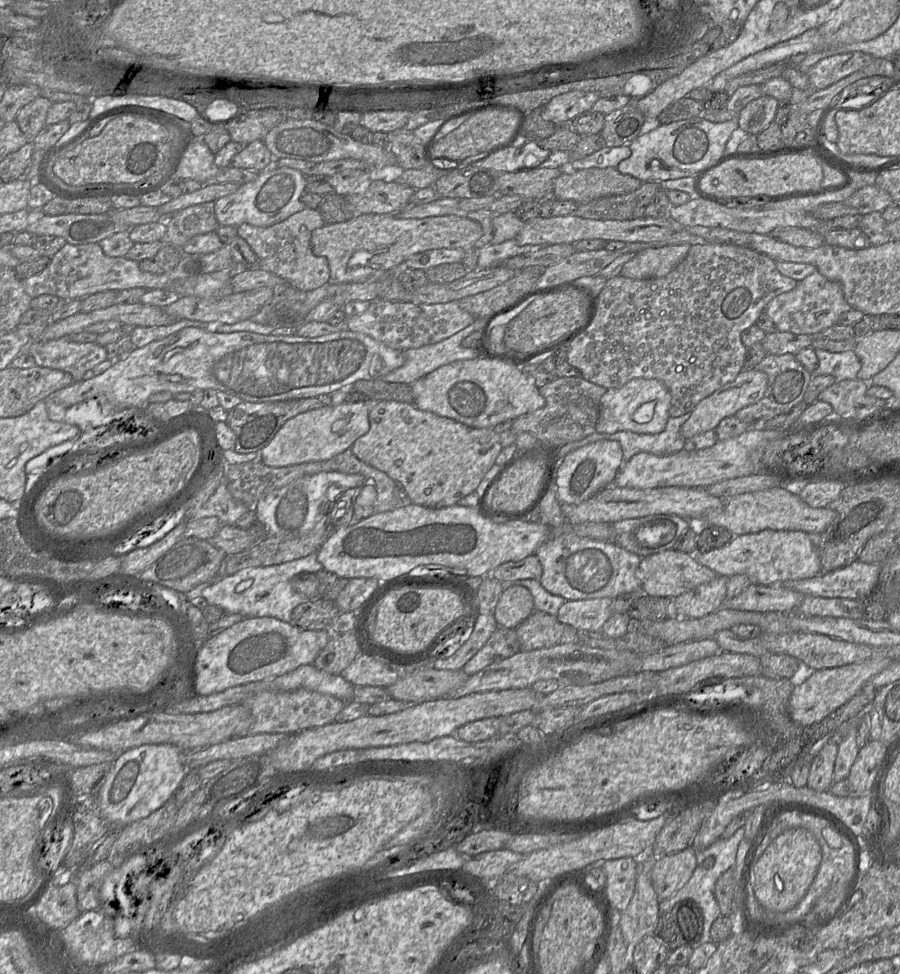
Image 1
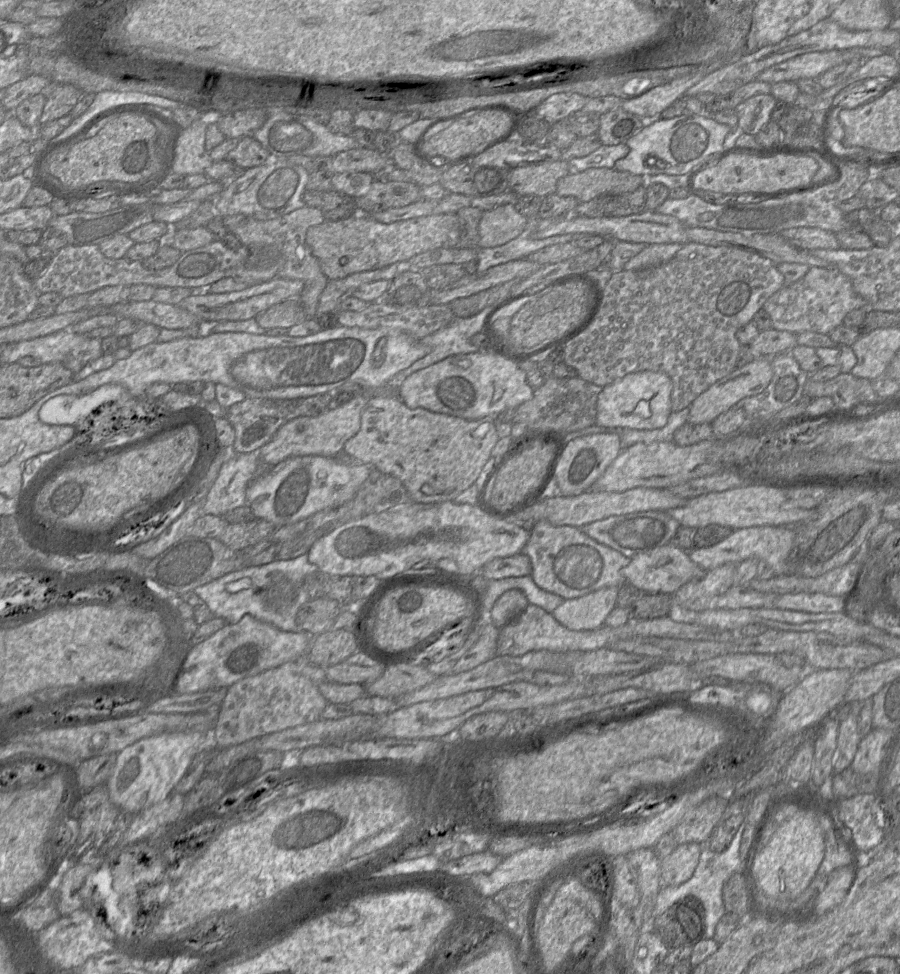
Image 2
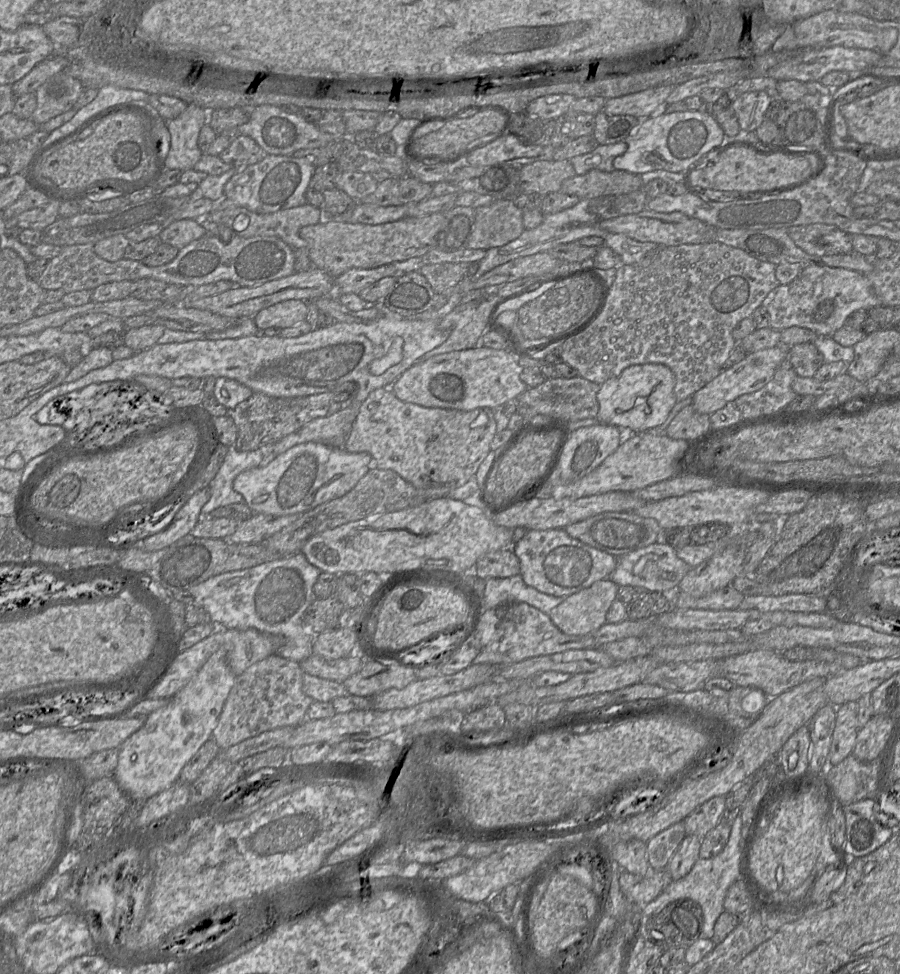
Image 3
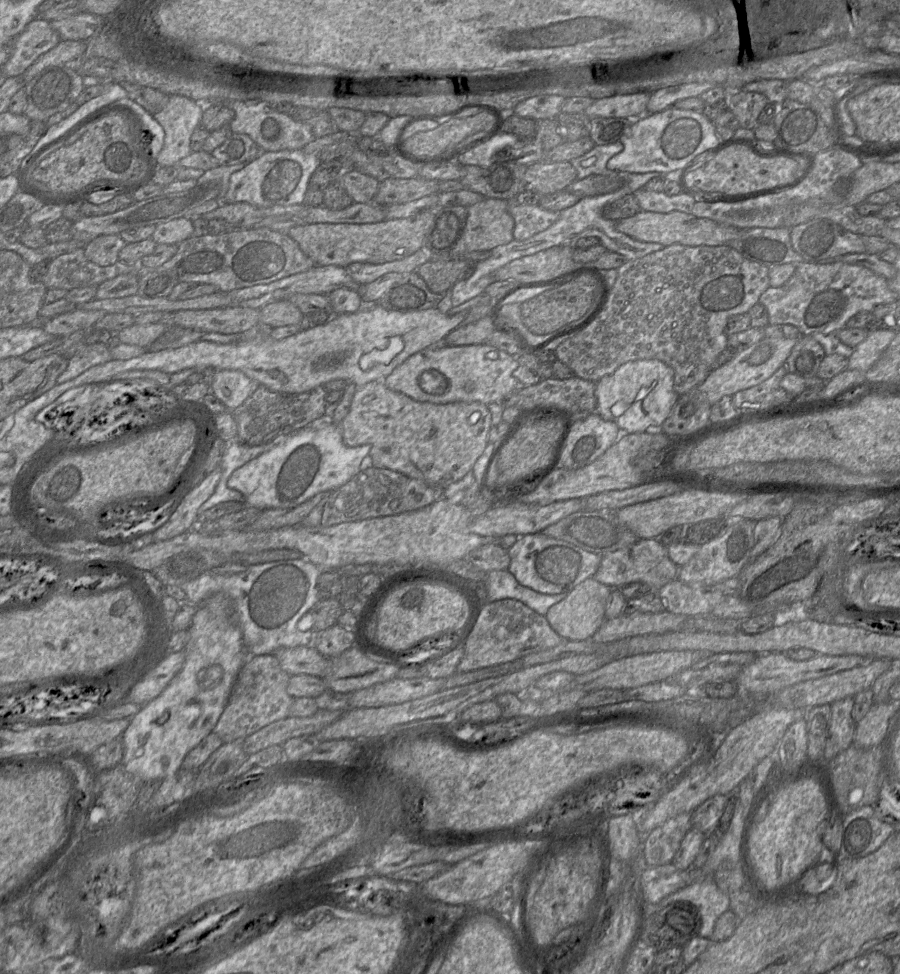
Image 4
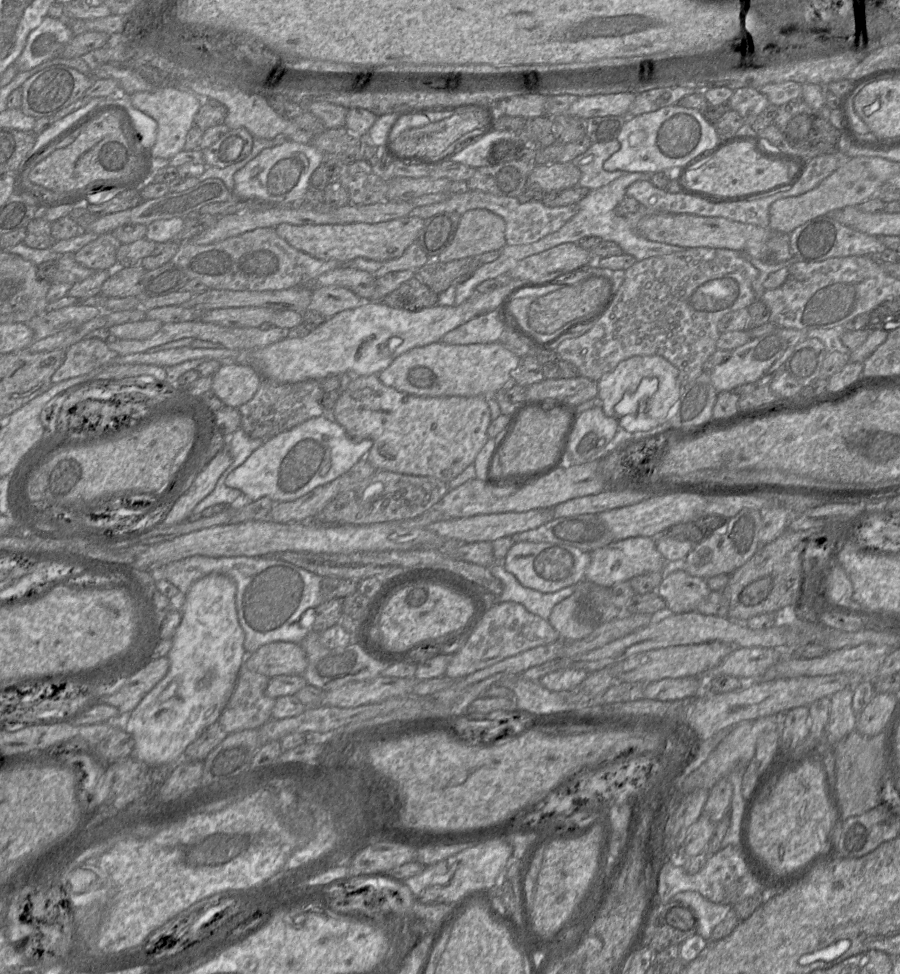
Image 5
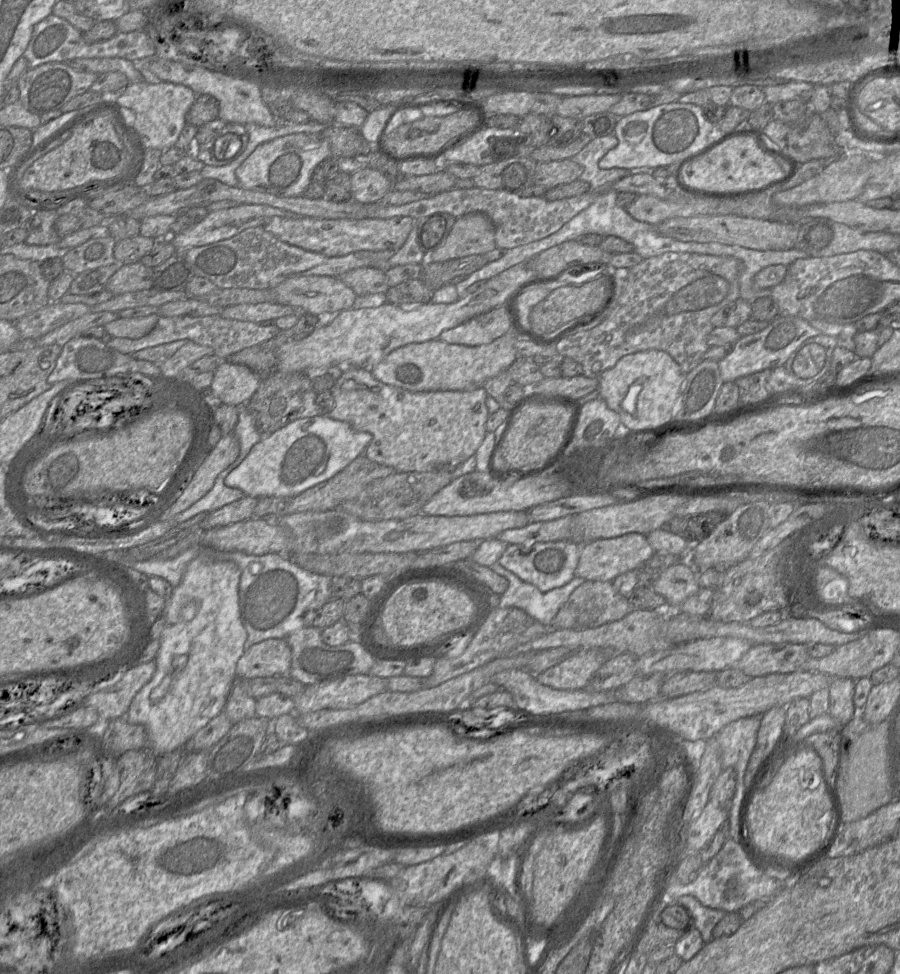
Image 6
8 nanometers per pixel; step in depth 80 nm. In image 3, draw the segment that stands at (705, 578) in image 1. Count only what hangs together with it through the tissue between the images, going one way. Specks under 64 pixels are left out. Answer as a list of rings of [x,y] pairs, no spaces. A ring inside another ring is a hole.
[[[662,540],[617,557],[617,559],[617,566],[609,579],[618,586],[641,586],[653,592],[668,591],[675,588],[692,568],[678,557],[673,546]]]

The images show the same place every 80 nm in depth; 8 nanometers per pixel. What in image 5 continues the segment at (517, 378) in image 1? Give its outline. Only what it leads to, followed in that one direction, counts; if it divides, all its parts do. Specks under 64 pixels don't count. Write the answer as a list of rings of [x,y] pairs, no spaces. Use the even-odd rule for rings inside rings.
[[[439,341],[408,350],[377,376],[384,385],[416,396],[493,396],[511,383],[510,371],[519,359],[498,341],[467,345]]]

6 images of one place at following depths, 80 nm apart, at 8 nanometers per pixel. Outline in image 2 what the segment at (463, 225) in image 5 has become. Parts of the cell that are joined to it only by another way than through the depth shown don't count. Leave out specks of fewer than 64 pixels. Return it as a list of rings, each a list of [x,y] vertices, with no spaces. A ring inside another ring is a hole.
[[[514,204],[483,211],[478,225],[478,248],[493,248],[509,242],[522,233],[527,221]]]

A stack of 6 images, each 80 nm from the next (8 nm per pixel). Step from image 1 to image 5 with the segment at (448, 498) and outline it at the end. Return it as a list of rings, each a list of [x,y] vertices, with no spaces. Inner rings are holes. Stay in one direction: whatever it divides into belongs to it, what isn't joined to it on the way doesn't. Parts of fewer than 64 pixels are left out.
[[[377,374],[353,376],[347,388],[340,393],[335,406],[331,411],[331,417],[343,427],[347,436],[354,442],[359,442],[363,439],[371,439],[373,441],[373,445],[365,455],[365,458],[376,469],[376,471],[390,471],[406,475],[429,476],[442,480],[446,483],[458,476],[467,466],[474,462],[477,454],[489,439],[487,435],[487,428],[491,422],[490,409],[486,403],[486,396],[416,396],[384,385],[379,380]]]

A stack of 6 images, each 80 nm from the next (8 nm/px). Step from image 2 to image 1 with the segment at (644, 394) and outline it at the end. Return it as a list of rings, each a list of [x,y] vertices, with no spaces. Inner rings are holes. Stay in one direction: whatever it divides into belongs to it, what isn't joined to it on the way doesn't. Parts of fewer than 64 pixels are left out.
[[[633,378],[620,388],[609,388],[600,402],[600,416],[596,432],[613,434],[631,431],[640,434],[662,432],[670,417],[671,395],[667,387],[657,379]]]

